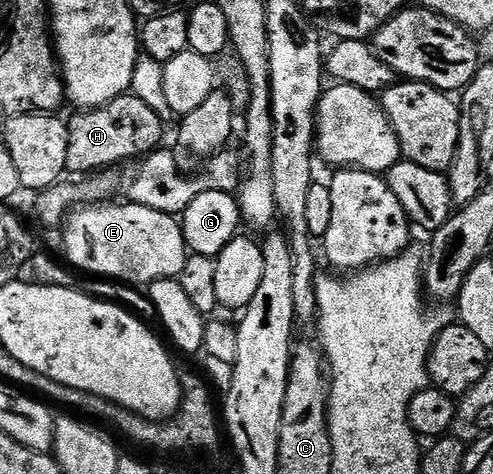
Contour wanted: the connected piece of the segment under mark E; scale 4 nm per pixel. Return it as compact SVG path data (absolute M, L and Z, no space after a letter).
M116 202L80 205L67 216L62 227L63 258L77 272L89 271L124 283L147 285L159 279L179 277L190 254L181 220L175 215L158 213L158 209L146 209L146 205Z

